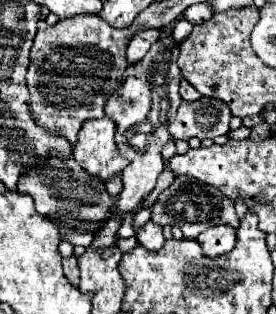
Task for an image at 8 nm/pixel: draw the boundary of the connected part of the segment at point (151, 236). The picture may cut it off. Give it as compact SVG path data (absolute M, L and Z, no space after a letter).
M150 221L136 231L136 239L138 239L138 243L142 243L150 251L158 251L164 245L162 227L156 223L150 223Z

